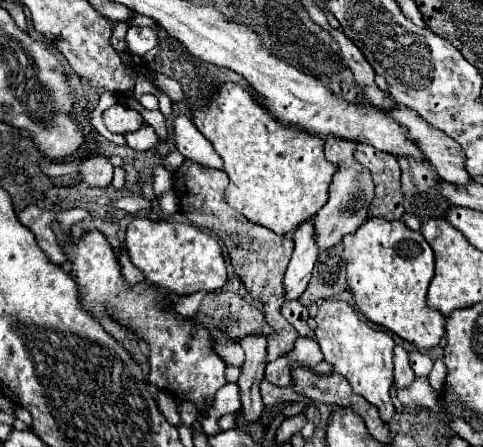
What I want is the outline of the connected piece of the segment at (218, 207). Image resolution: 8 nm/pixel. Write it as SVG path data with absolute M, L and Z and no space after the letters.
M186 159L176 171L174 171L174 183L172 189L176 193L178 199L178 207L180 213L192 223L192 225L202 225L204 229L212 231L226 247L228 247L228 257L230 263L234 267L234 273L240 277L240 281L244 283L246 291L262 301L264 305L264 317L266 323L270 327L274 327L274 335L270 335L268 339L268 355L266 355L266 363L272 363L274 359L278 359L280 355L284 355L286 351L292 351L294 341L298 339L296 329L282 317L280 307L286 301L284 299L284 273L294 249L294 241L288 235L276 235L272 231L268 231L262 225L256 225L252 221L248 221L242 213L234 211L224 199L222 199L222 191L228 187L228 179L226 173L220 169L210 169L204 167L196 161Z

